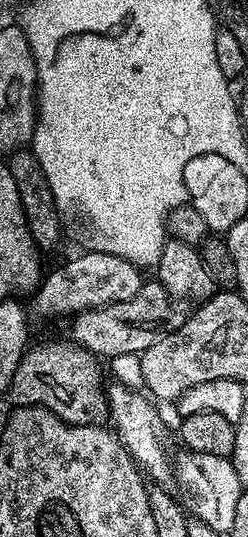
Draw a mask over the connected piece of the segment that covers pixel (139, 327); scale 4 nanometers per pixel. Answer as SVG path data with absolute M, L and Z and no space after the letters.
M145 281L140 290L134 296L130 296L130 300L106 304L75 315L70 322L71 341L86 348L100 360L124 358L127 354L143 354L146 348L150 348L150 344L182 328L182 324L186 324L188 319L189 307L183 301L172 298L160 281L151 281Z

